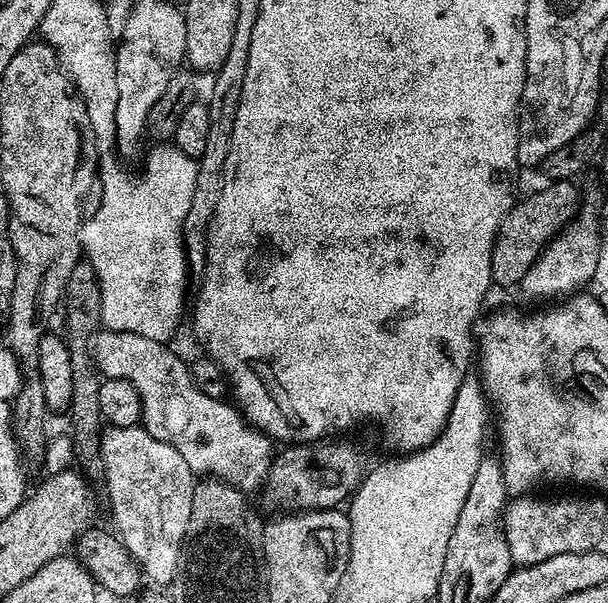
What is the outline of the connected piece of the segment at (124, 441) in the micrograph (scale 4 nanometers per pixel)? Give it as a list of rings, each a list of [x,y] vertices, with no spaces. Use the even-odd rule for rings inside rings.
[[[138,426],[136,428],[106,427],[104,431],[102,431],[99,439],[101,442],[101,467],[104,470],[104,479],[107,478],[109,482],[109,498],[113,502],[113,520],[117,523],[117,528],[115,527],[116,535],[119,537],[123,547],[129,551],[130,556],[137,561],[142,573],[144,573],[148,579],[150,576],[150,578],[157,583],[154,585],[169,586],[172,584],[173,579],[176,578],[178,564],[181,563],[182,544],[184,542],[187,524],[190,521],[192,496],[195,485],[193,472],[187,466],[187,462],[183,462],[183,454],[179,454],[179,450],[175,450],[175,446],[171,446],[167,442],[155,438],[144,426]]]

